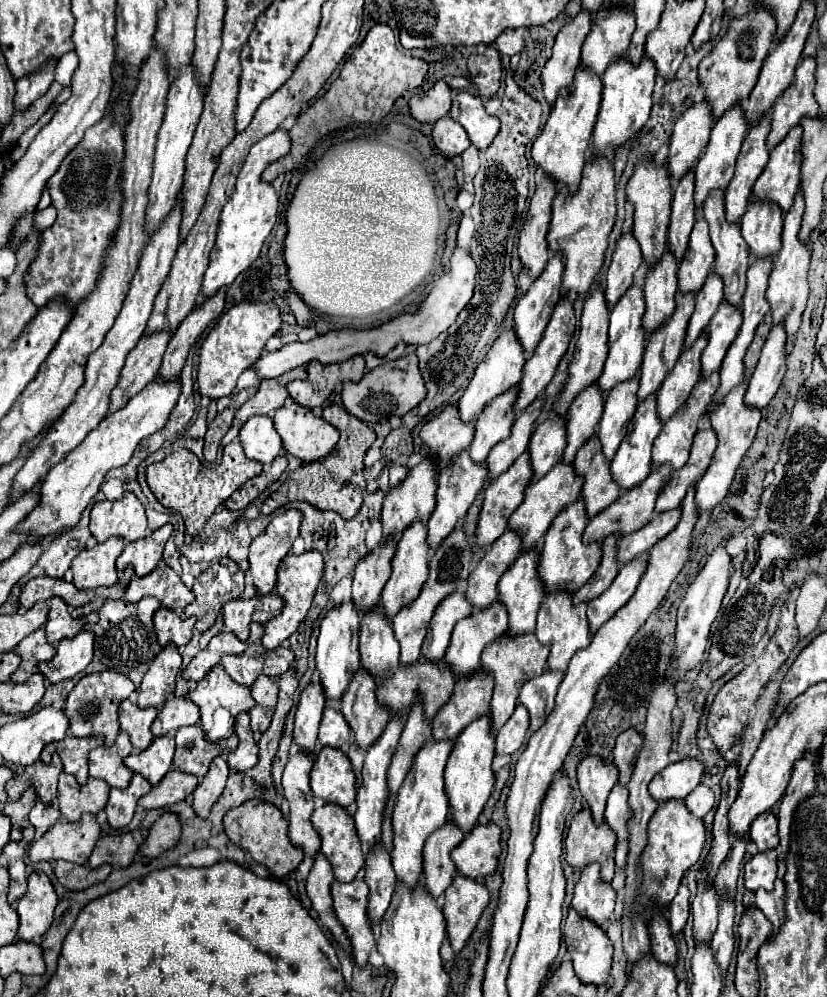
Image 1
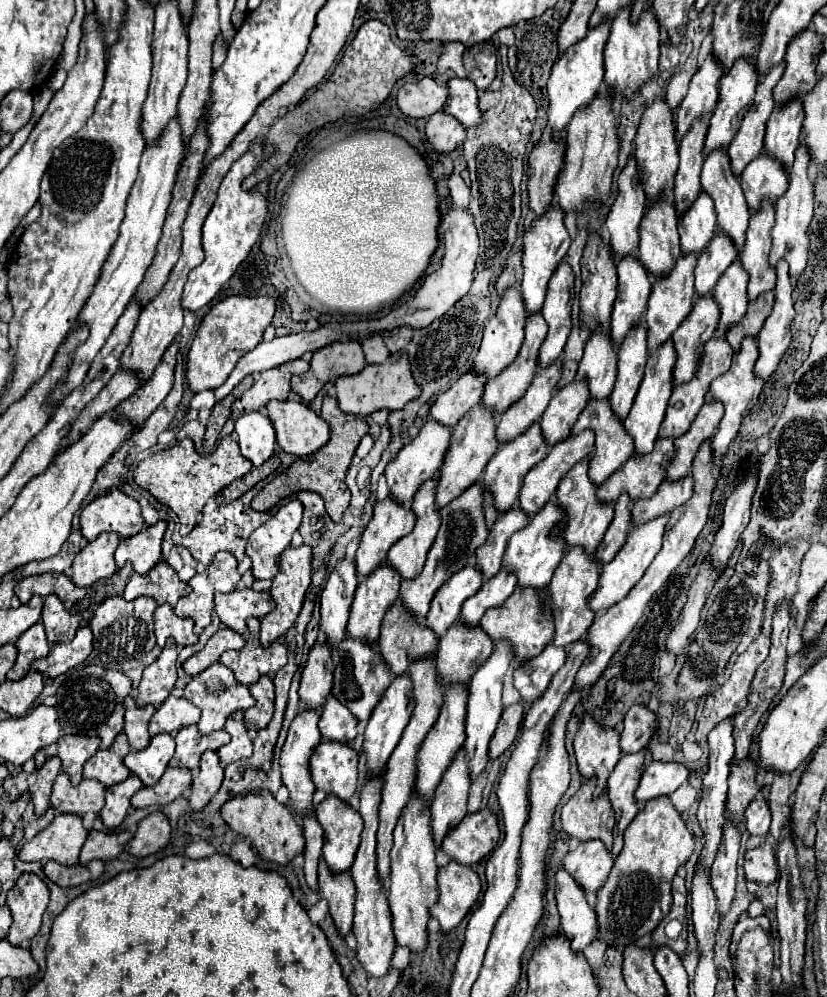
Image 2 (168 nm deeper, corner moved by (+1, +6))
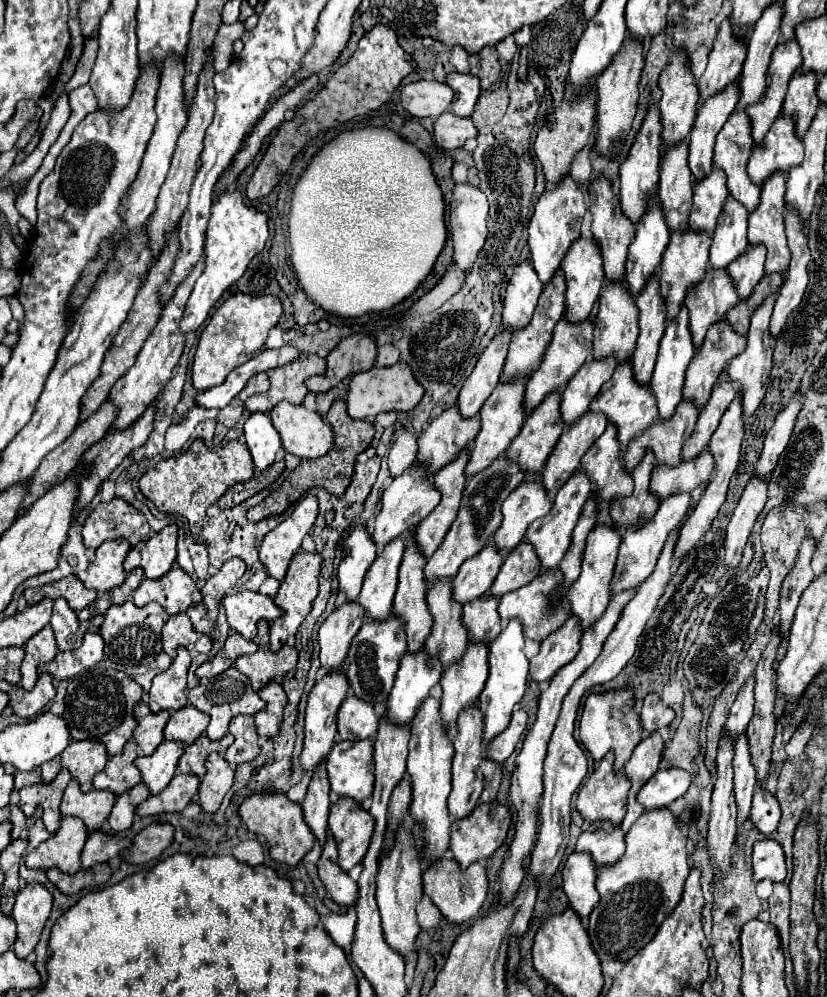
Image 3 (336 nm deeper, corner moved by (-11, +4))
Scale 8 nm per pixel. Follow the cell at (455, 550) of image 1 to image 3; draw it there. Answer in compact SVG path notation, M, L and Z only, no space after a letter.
M505 457L491 463L489 469L485 469L483 473L477 473L467 481L463 499L459 505L459 515L451 525L447 537L443 539L443 545L433 553L433 557L425 565L427 587L433 587L433 583L441 579L453 579L461 563L465 563L469 557L475 557L475 553L491 545L493 535L497 533L499 523L503 519L501 505L509 497L509 493L521 485L521 481L523 481L523 471L515 469L515 465L511 465Z

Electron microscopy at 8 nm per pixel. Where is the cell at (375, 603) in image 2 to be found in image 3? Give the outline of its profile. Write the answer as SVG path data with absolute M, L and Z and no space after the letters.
M395 539L391 541L391 545L385 545L379 551L377 559L367 571L361 595L357 599L357 603L365 611L365 619L387 621L391 617L403 553L405 553L403 539Z

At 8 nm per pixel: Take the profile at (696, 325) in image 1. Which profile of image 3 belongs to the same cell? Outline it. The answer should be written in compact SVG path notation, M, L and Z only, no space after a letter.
M727 197L727 205L723 207L723 217L719 217L719 225L713 233L709 267L711 269L727 269L739 255L745 253L747 241L747 209L737 201Z

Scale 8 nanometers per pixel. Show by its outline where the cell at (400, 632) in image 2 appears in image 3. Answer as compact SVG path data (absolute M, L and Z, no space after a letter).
M409 533L407 535L407 553L403 555L403 565L399 569L399 587L397 587L395 601L393 601L393 615L399 621L403 621L403 625L405 625L409 653L421 651L425 639L431 635L431 629L433 629L433 615L429 613L429 607L425 601L425 591L427 591L427 585L423 581L425 563L427 561L423 561L423 557L419 557L419 549L411 549L411 533Z

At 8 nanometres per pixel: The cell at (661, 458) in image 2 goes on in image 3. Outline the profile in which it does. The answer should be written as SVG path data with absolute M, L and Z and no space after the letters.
M681 401L671 421L655 421L655 425L647 429L643 437L635 437L635 441L631 441L631 449L627 449L627 453L623 455L625 471L631 473L647 451L653 451L657 465L677 467L681 463L681 447L687 437L691 437L697 417L699 411L691 403Z

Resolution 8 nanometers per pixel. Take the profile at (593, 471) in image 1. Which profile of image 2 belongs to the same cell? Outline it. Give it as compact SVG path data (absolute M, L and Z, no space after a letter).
M589 399L585 409L581 411L577 423L573 425L573 435L581 433L583 429L593 429L595 431L595 453L591 457L591 467L589 467L589 477L595 485L601 485L613 471L617 471L631 455L633 455L633 447L631 447L631 435L627 435L627 431L623 431L623 419L615 417L615 413L611 411L609 399Z

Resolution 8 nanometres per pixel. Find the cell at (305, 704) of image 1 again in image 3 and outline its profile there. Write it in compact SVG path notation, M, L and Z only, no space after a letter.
M343 603L335 609L319 629L321 671L333 673L343 667L351 639L363 625L363 609L355 603Z

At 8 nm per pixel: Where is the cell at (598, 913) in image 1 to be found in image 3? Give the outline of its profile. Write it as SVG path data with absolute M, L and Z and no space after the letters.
M607 823L589 825L589 829L579 835L577 853L589 853L597 867L615 865L625 853L625 835L621 827Z

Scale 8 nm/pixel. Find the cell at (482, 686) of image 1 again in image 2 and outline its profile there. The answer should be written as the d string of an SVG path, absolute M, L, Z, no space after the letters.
M459 621L453 623L453 627L447 629L447 635L441 637L437 651L437 673L441 685L449 687L453 683L469 683L471 675L491 655L491 651L493 651L493 641L485 631L481 631L481 627L475 627L475 631L467 631L463 623Z

